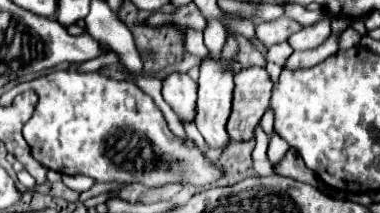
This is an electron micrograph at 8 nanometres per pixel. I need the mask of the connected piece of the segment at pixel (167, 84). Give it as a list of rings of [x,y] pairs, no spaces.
[[[170,73],[162,81],[162,95],[182,121],[194,121],[196,81],[192,81],[186,73]]]

